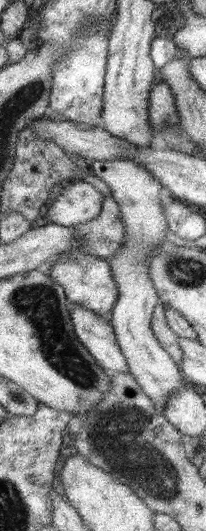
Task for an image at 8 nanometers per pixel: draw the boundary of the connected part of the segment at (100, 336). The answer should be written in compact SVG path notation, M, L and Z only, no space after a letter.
M73 304L70 311L74 335L87 348L88 353L108 373L128 372L126 358L116 341L114 328L92 310Z

